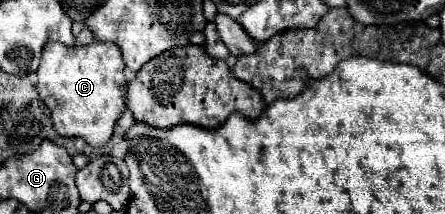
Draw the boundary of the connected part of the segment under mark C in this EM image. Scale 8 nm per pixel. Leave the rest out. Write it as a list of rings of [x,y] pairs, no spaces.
[[[49,42],[43,48],[37,68],[39,96],[51,110],[53,128],[59,136],[81,136],[89,146],[105,146],[113,134],[113,126],[125,108],[125,62],[121,50],[113,42],[91,42],[87,46],[65,46]]]

